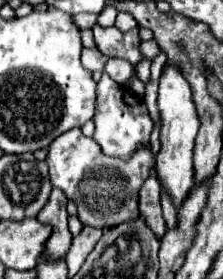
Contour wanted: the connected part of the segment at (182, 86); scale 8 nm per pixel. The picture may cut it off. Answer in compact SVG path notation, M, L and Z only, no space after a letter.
M166 64L162 68L158 106L160 106L160 114L162 114L162 134L160 134L162 148L158 152L156 170L158 170L160 182L168 188L168 194L172 196L174 206L180 206L180 202L184 202L184 198L190 194L190 188L194 182L192 148L194 148L194 138L200 128L196 106L192 102L192 92L190 92L190 86L188 86L188 80L184 78L184 74L180 74L180 66Z

